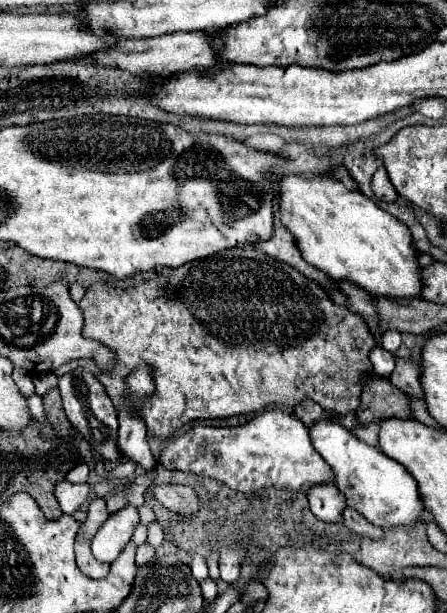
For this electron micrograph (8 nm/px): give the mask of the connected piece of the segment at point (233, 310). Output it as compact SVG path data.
M232 248L180 268L162 268L156 278L130 290L92 284L78 306L86 320L82 334L112 348L118 354L118 366L106 374L100 374L90 360L78 360L76 366L94 372L114 406L120 408L126 376L138 364L148 362L154 368L156 392L140 406L140 414L148 432L160 440L192 420L254 414L270 404L294 408L306 398L312 398L324 410L350 414L358 410L364 384L372 376L368 356L376 338L364 318L334 304L320 284L306 280L290 264L278 262L258 248Z

